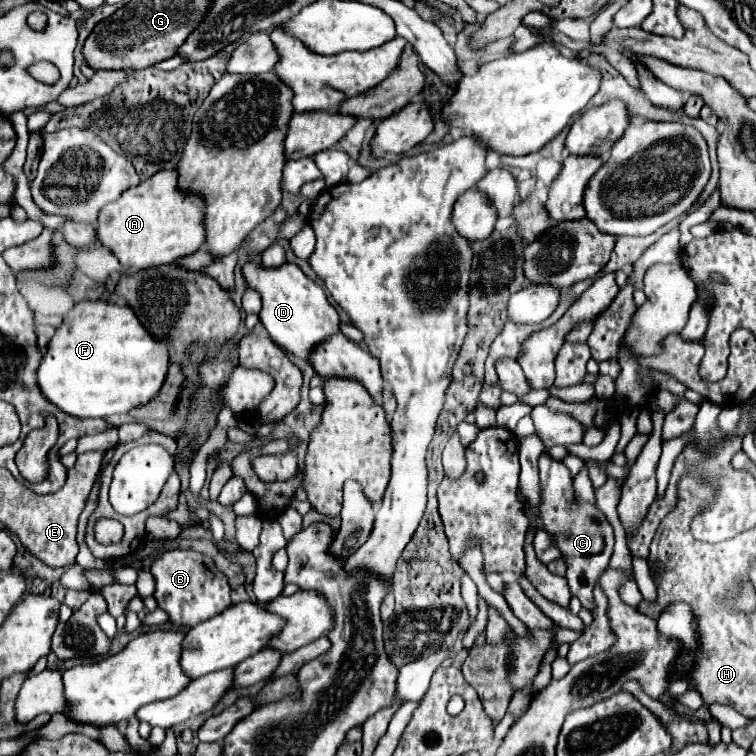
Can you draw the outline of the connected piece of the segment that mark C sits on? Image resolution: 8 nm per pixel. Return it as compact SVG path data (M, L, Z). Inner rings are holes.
M542 452L538 466L540 466L540 486L542 486L542 516L540 516L542 528L552 534L558 548L562 550L562 558L568 566L566 578L570 584L570 592L580 598L582 606L592 610L594 584L600 578L604 566L608 566L608 558L612 556L614 548L612 526L596 506L576 504L572 476L560 460L550 458L548 452Z

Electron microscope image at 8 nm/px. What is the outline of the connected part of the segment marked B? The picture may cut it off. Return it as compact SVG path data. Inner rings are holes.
M171 550L160 554L160 558L150 566L150 572L156 578L154 598L158 606L170 616L170 622L182 626L196 626L222 610L226 610L230 602L230 586L222 572L218 572L212 558L206 558L193 550Z

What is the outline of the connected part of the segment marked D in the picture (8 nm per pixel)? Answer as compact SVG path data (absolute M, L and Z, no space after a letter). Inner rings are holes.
M246 262L244 278L250 288L262 294L260 320L264 328L280 348L294 354L296 358L308 362L318 344L340 332L340 316L336 308L330 306L324 290L306 278L296 264L286 262L276 270L264 270L260 264Z

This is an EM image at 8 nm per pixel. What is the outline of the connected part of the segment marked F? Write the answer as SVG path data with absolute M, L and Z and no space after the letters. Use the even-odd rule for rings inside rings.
M106 300L78 302L66 316L64 324L56 330L48 350L38 368L38 384L44 396L66 414L78 418L104 418L112 414L126 414L140 404L150 402L162 388L170 366L168 346L154 340L142 326L138 316L128 304L108 304Z

